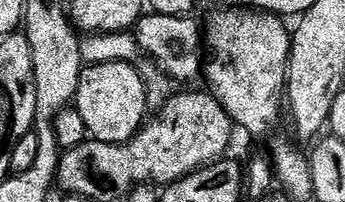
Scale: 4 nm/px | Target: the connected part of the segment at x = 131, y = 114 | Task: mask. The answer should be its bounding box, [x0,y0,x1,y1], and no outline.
[74,61,150,145]

